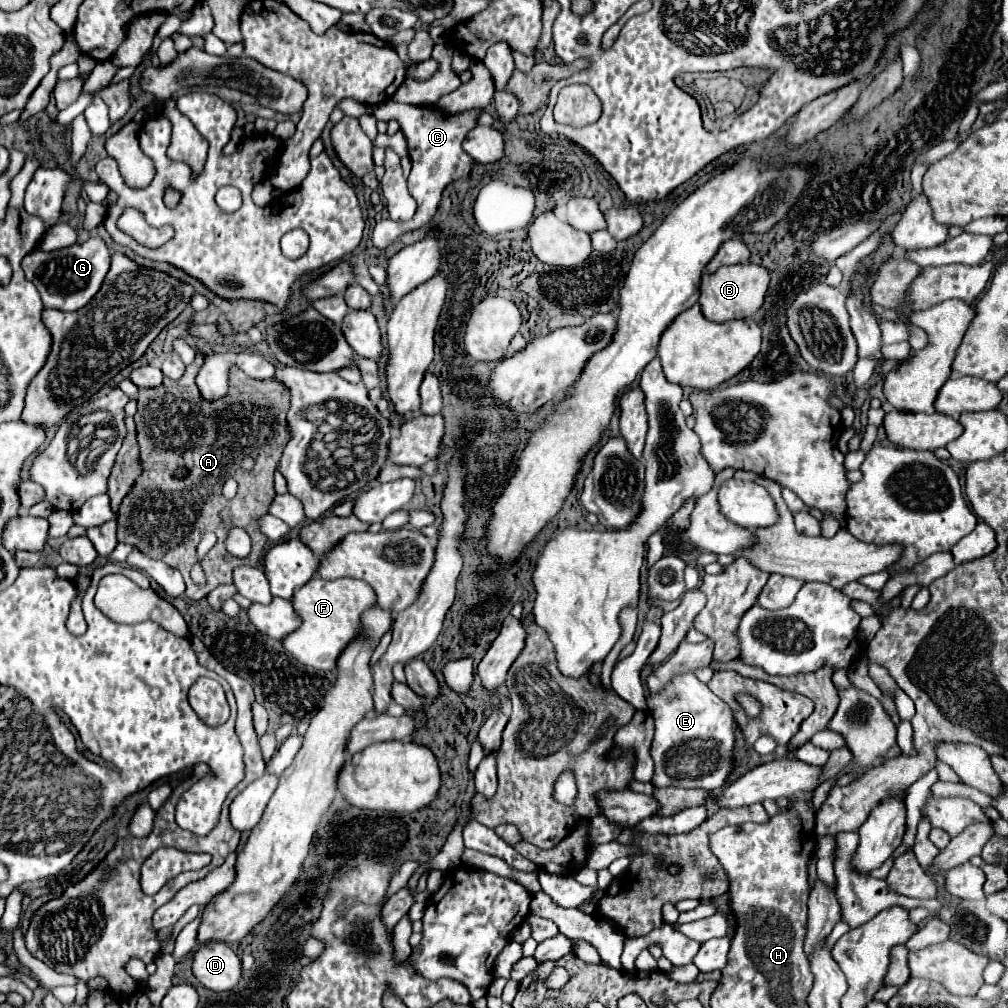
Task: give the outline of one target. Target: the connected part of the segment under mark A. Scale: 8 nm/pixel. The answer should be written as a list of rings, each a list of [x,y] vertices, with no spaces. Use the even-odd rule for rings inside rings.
[[[198,352],[194,362],[190,366],[186,366],[186,372],[180,380],[170,380],[166,378],[162,386],[158,388],[148,388],[148,390],[138,390],[138,410],[134,414],[134,422],[136,422],[136,432],[138,432],[138,440],[140,440],[140,460],[142,460],[142,474],[140,478],[136,478],[132,490],[124,496],[124,502],[120,504],[118,510],[118,542],[130,544],[134,548],[138,548],[142,554],[162,560],[168,566],[180,570],[180,574],[186,580],[186,596],[192,600],[200,600],[204,596],[208,596],[210,590],[214,590],[218,584],[228,584],[232,582],[232,568],[238,566],[240,562],[244,564],[260,564],[260,556],[268,546],[266,536],[260,534],[256,518],[264,516],[268,512],[268,506],[274,498],[274,470],[280,462],[282,450],[288,442],[288,430],[286,430],[286,412],[288,412],[288,392],[284,390],[284,386],[280,382],[276,382],[274,378],[270,380],[252,380],[248,378],[240,368],[232,366],[230,368],[230,388],[228,394],[224,398],[218,400],[204,400],[198,386],[196,386],[196,374],[200,372],[200,368],[206,362],[206,354]],[[244,456],[252,456],[256,458],[256,466],[250,472],[242,472],[238,468],[238,462]],[[176,466],[188,466],[188,476],[178,480],[172,476],[172,470]],[[226,478],[234,478],[238,482],[238,492],[232,500],[222,498],[220,488],[224,484]],[[222,508],[230,508],[230,520],[224,522],[220,518]],[[230,526],[242,526],[250,538],[252,538],[252,552],[248,558],[240,560],[234,556],[228,556],[224,552],[224,538]],[[206,532],[214,532],[218,536],[216,546],[206,554],[206,558],[202,560],[204,564],[204,574],[206,574],[206,584],[198,586],[194,584],[194,580],[190,578],[190,570],[196,562],[200,562],[196,558],[196,546],[202,538],[202,534]]]

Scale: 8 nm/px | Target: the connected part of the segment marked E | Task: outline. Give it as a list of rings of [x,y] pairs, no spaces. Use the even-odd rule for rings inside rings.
[[[676,674],[660,692],[650,692],[646,704],[656,722],[650,750],[656,766],[652,784],[656,788],[680,786],[704,790],[726,786],[734,772],[736,726],[732,710],[694,674]]]

